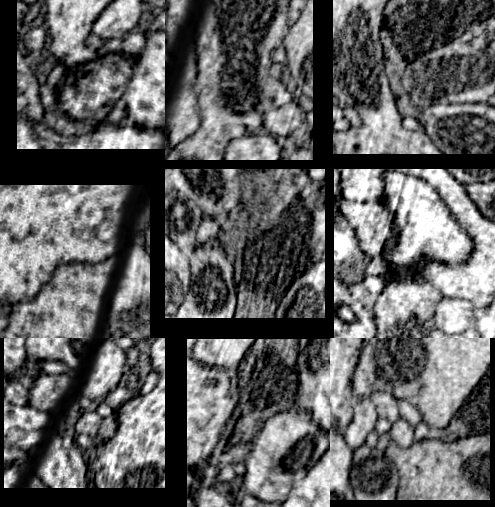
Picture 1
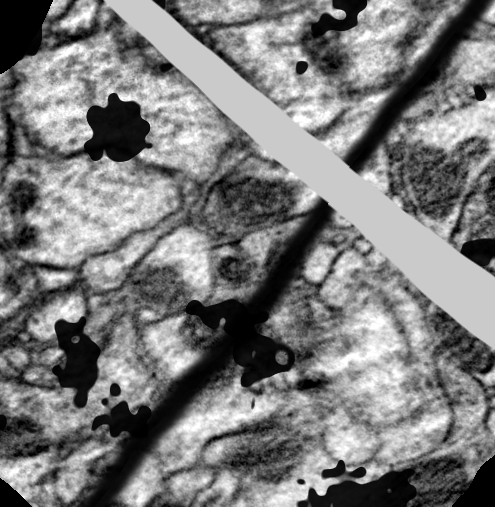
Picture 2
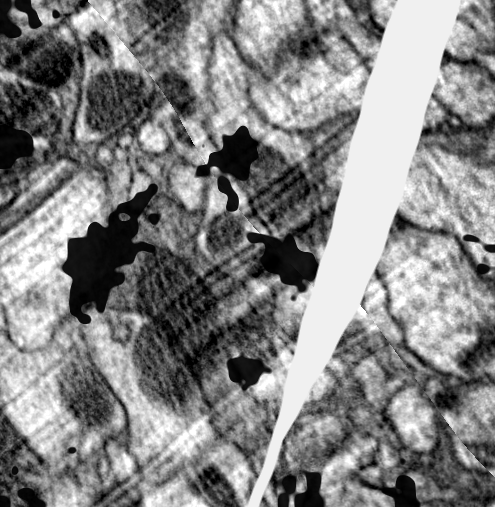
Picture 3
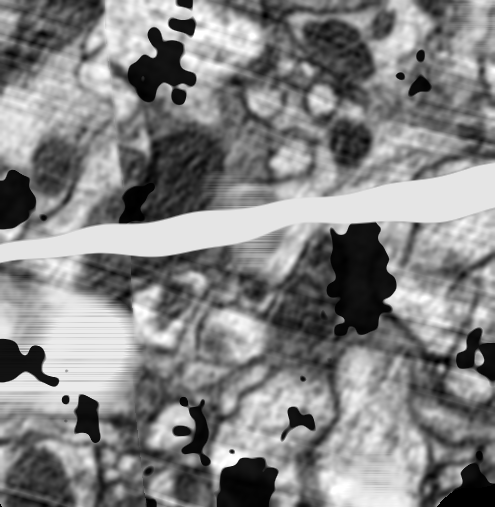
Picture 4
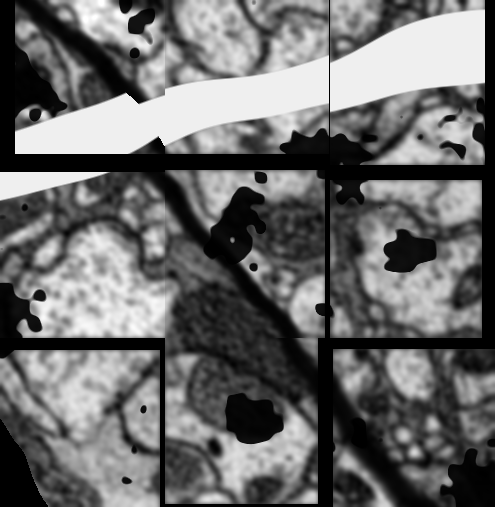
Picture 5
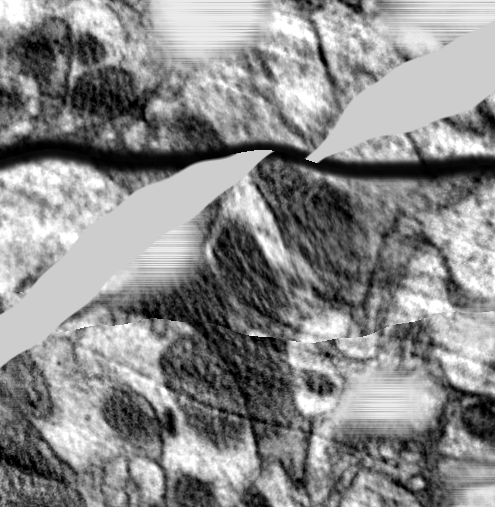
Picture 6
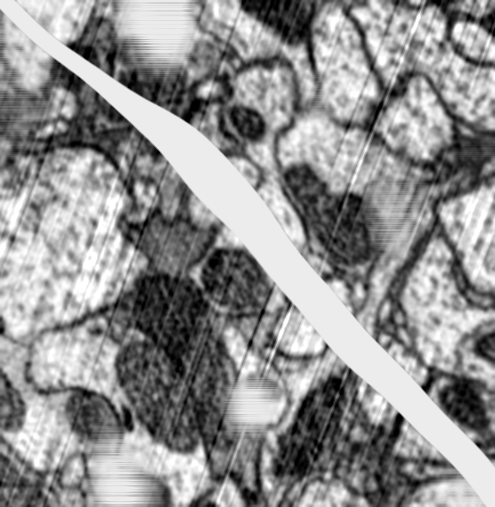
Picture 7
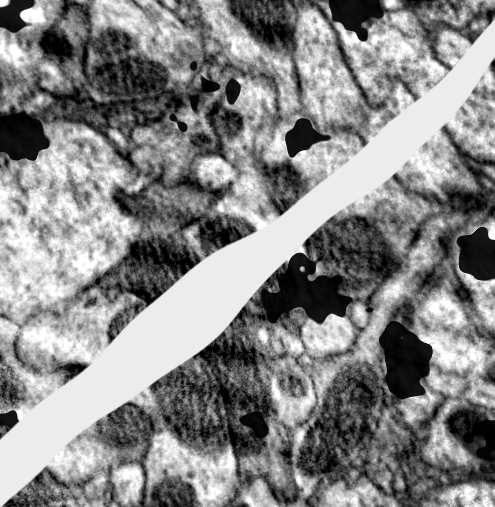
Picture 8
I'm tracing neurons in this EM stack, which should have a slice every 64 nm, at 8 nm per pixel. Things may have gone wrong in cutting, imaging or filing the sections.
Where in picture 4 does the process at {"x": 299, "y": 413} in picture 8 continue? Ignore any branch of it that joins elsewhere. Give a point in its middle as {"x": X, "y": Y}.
{"x": 154, "y": 315}

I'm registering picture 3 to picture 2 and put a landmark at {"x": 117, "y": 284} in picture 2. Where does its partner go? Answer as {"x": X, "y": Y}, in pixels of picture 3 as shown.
{"x": 383, "y": 363}

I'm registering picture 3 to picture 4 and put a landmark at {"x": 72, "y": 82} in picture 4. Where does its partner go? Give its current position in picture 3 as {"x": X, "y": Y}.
{"x": 27, "y": 356}

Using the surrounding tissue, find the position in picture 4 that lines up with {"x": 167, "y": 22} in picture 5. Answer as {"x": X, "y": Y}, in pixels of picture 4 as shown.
{"x": 452, "y": 156}

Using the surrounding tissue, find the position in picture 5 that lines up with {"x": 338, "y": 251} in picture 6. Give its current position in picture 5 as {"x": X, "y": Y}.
{"x": 317, "y": 241}

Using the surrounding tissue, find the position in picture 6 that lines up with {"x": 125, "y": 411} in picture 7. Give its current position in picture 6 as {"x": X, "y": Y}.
{"x": 171, "y": 416}

